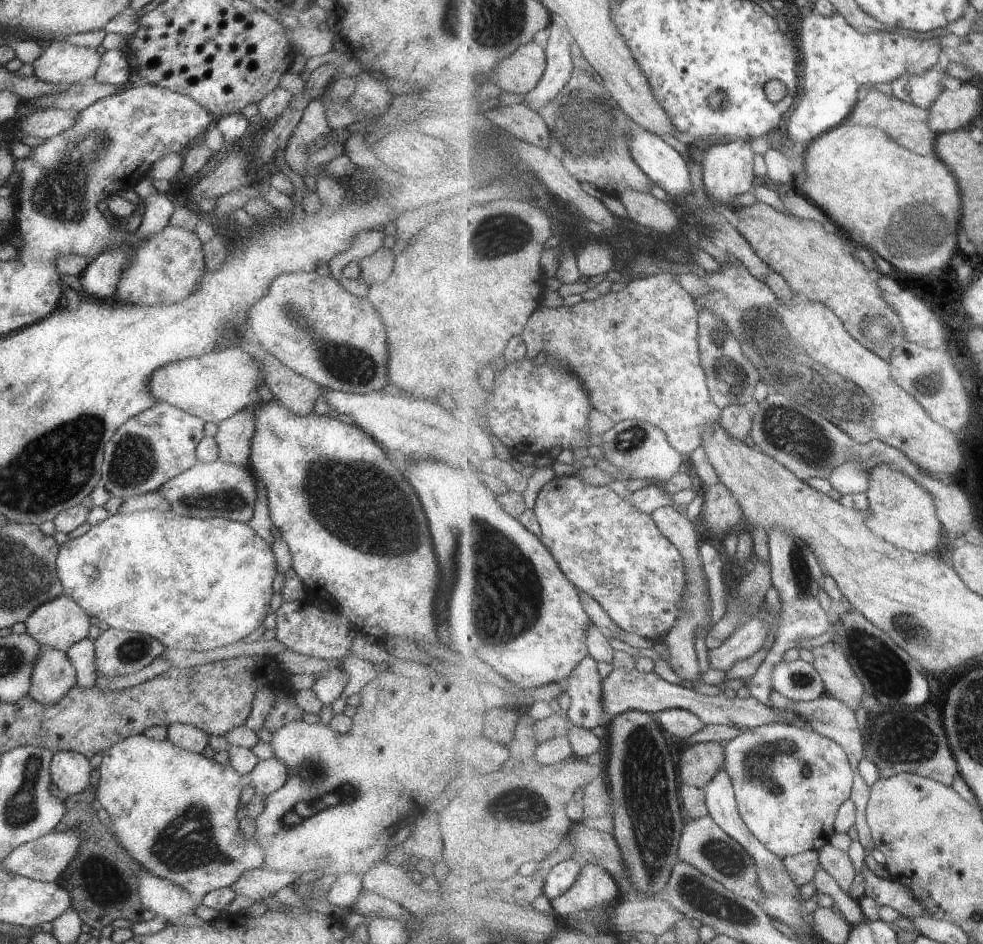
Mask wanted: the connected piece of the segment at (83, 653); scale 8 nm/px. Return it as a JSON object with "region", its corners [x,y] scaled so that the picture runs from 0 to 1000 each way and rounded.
{"region":[[[86,675],[65,691],[77,710],[77,726],[83,730],[96,727],[96,679]]]}

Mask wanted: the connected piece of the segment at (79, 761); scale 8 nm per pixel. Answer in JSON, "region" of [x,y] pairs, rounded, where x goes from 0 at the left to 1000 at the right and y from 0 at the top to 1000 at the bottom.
{"region":[[[58,796],[51,805],[51,828],[66,843],[75,844],[91,833],[93,815],[86,800]]]}

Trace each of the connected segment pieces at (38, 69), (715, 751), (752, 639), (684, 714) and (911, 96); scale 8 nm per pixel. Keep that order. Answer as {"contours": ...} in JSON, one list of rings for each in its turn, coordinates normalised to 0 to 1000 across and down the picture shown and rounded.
{"contours":[[[[55,41],[47,46],[46,52],[31,69],[33,79],[40,86],[67,91],[93,86],[101,65],[102,57],[98,52]]],[[[731,787],[701,789],[692,801],[691,827],[699,833],[717,836],[727,819],[738,810],[738,790]]],[[[766,655],[728,688],[719,691],[721,707],[736,710],[736,712],[745,712],[748,701],[762,699],[766,693],[770,693],[774,686],[778,686],[778,681],[784,676],[778,661],[772,659],[770,655]]],[[[681,751],[667,755],[668,765],[675,773],[694,784],[702,783],[713,775],[718,767],[708,756],[697,751]]],[[[955,69],[941,77],[938,82],[919,82],[908,86],[905,90],[909,102],[917,108],[944,115],[950,106],[961,95],[957,85],[964,78]]]]}

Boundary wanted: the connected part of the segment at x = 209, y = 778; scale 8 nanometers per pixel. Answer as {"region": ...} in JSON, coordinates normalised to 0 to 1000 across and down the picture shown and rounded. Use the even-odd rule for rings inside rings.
{"region":[[[145,778],[131,779],[123,783],[121,786],[114,788],[109,794],[106,794],[103,801],[104,804],[100,810],[101,822],[96,845],[99,845],[105,858],[109,860],[113,877],[116,879],[115,885],[118,887],[122,901],[131,905],[133,909],[137,909],[150,925],[175,934],[177,938],[188,942],[192,947],[204,951],[213,944],[235,939],[246,924],[262,921],[267,917],[269,908],[268,899],[260,894],[257,888],[250,889],[242,876],[240,861],[244,852],[246,833],[245,828],[243,828],[244,820],[239,818],[237,814],[227,811],[219,807],[217,803],[211,803],[204,800],[204,798],[186,796],[182,791],[175,789],[169,782],[165,785],[159,785],[150,782]]]}

